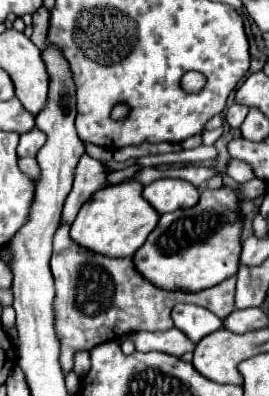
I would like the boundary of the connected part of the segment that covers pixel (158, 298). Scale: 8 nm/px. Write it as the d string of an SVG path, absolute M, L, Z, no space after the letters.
M61 225L53 237L51 271L57 287L57 335L61 337L63 373L73 369L73 353L93 349L99 343L115 341L133 331L165 331L173 327L171 309L177 303L197 303L225 319L235 307L235 277L203 291L165 291L143 279L133 259L111 259L81 249L69 237L69 227Z

